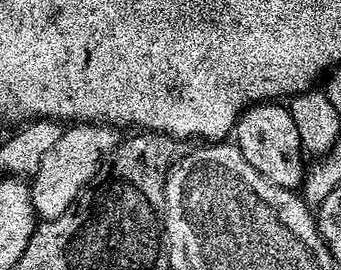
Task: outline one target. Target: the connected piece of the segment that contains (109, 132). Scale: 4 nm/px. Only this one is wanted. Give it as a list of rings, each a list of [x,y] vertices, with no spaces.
[[[72,124],[60,133],[50,152],[46,152],[42,164],[38,164],[38,172],[30,178],[37,219],[54,220],[76,203],[76,198],[89,189],[90,183],[100,173],[100,167],[116,147],[116,134],[117,131],[107,124]]]

